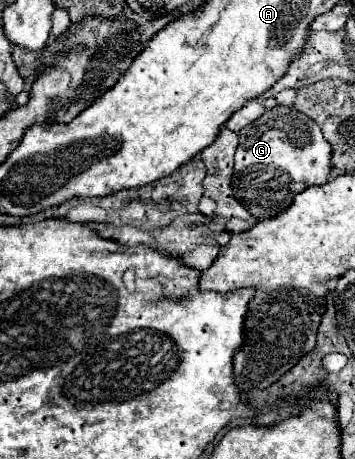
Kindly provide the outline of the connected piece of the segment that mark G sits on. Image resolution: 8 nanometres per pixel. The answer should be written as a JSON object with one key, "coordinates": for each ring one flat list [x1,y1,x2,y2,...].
{"coordinates":[[274,107,258,117,248,129,240,131,232,175,234,197,258,221,276,217,288,209,294,197,308,185,326,183,330,177,330,143,322,137,320,127,296,107]]}

